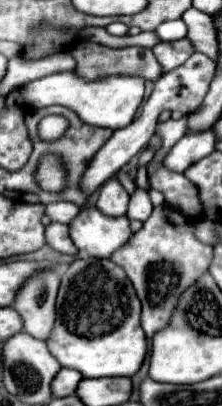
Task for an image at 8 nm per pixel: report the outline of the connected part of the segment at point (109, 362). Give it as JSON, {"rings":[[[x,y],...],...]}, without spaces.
{"rings":[[[78,258],[62,272],[56,300],[56,322],[46,344],[64,366],[78,370],[82,378],[134,376],[148,352],[140,326],[140,300],[124,270],[106,258]]]}

